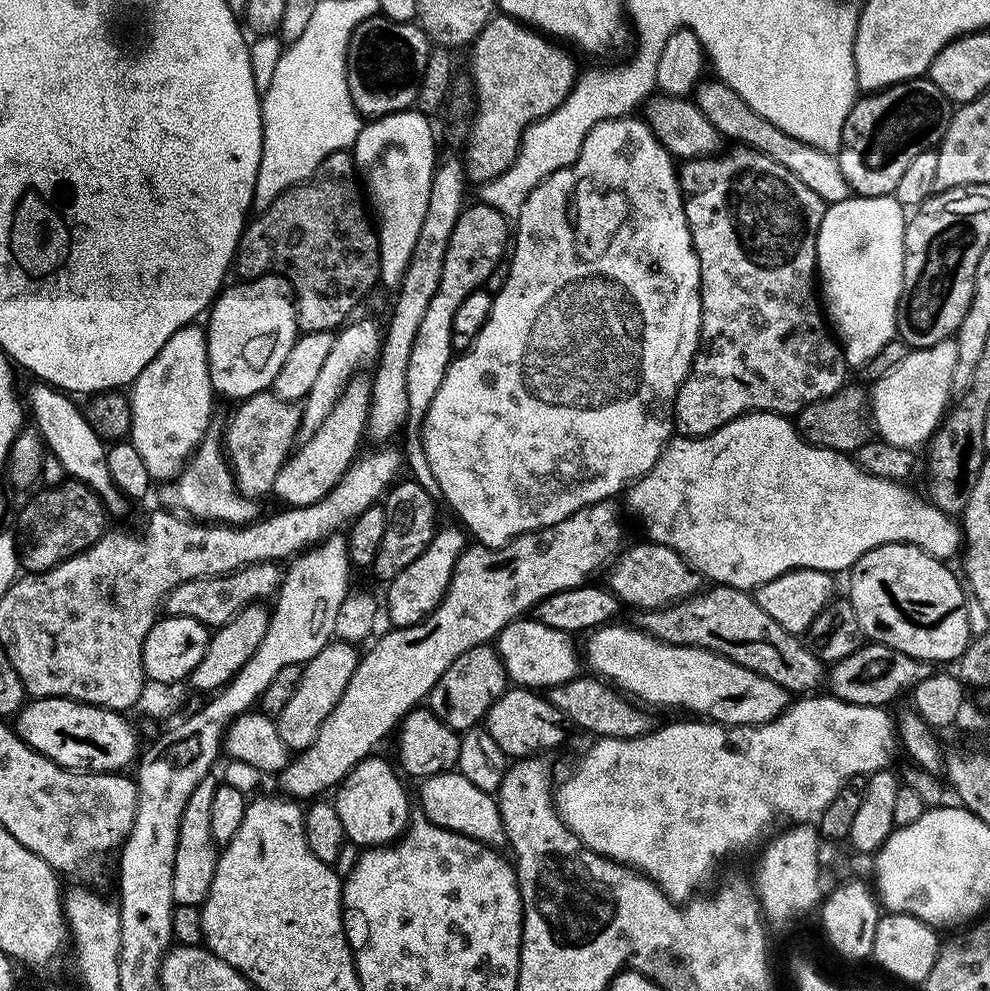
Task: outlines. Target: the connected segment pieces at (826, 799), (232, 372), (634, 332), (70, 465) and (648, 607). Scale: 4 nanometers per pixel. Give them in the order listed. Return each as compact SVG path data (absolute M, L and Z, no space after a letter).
M808 694L797 699L800 700L797 704L796 701L789 703L782 715L775 716L765 724L725 727L715 722L697 722L695 719L688 718L685 724L668 724L665 728L657 727L644 736L635 736L629 740L619 740L609 736L597 739L592 742L596 744L590 745L585 750L584 757L573 766L572 773L561 784L559 781L555 785L556 813L560 815L567 828L590 850L619 864L627 864L629 868L634 868L643 876L648 876L672 900L687 902L699 893L696 891L699 890L700 884L706 883L715 874L720 860L726 859L731 852L744 852L747 848L754 847L756 843L759 845L765 839L764 832L773 831L772 824L778 823L779 820L788 820L784 822L789 825L815 821L822 814L822 810L826 810L826 806L834 802L836 795L849 782L860 778L856 776L862 775L863 777L865 774L883 772L891 765L888 763L891 762L896 748L898 752L898 737L893 717L887 716L884 708L858 706L850 702L842 702L831 694L820 695Z
M260 276L256 280L236 282L236 285L225 287L220 295L212 301L207 313L206 335L208 338L208 373L213 393L229 396L233 402L241 402L248 396L269 391L278 378L278 370L282 370L282 362L286 362L286 354L298 339L296 326L296 301L292 287L280 276Z
M629 114L620 116L616 120L603 120L586 134L582 142L582 150L578 158L570 166L558 170L550 178L546 178L533 190L530 198L526 198L526 206L522 206L518 219L514 224L514 247L510 252L512 265L510 266L510 278L502 286L502 290L495 293L492 298L492 309L490 318L482 326L482 330L476 336L472 347L461 351L453 359L446 370L446 378L442 378L442 386L438 386L438 394L434 394L434 402L430 402L430 410L424 416L424 426L422 429L422 441L424 440L424 460L428 463L428 468L432 471L432 476L436 479L436 484L440 487L440 492L444 495L444 500L456 511L456 516L461 525L466 529L467 535L475 543L482 544L486 548L501 548L503 544L509 544L514 538L518 538L527 532L537 532L546 526L554 526L570 514L578 510L588 508L592 504L597 504L603 500L611 500L619 497L633 482L645 476L658 462L658 458L664 453L669 440L674 436L674 425L672 422L672 407L676 401L676 395L692 369L692 359L695 358L700 346L700 263L696 257L696 251L692 245L692 231L686 222L686 210L684 209L684 199L680 193L680 177L674 157L667 152L658 142L658 138L650 130L648 121L637 118Z
M32 382L26 392L26 408L30 413L31 423L40 431L44 447L58 462L62 462L65 477L82 482L100 496L109 513L124 512L130 507L129 501L114 486L110 470L106 467L108 448L103 436L99 436L90 426L87 415L75 404L69 393L43 382Z
M629 543L607 569L606 587L616 595L621 605L628 607L629 604L640 612L653 612L659 608L669 608L701 591L700 573L689 566L677 552L670 550L670 546L643 543Z

